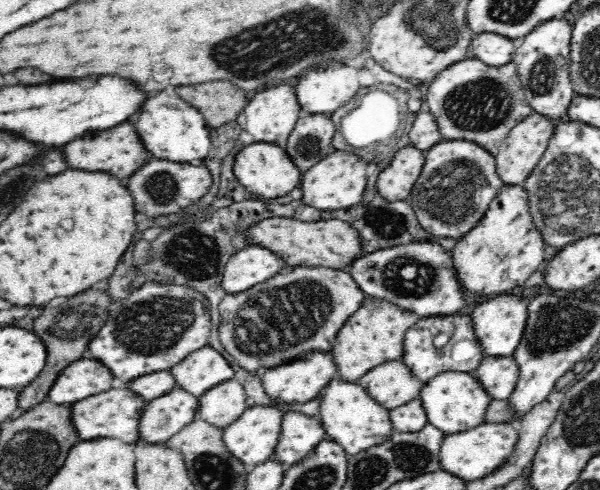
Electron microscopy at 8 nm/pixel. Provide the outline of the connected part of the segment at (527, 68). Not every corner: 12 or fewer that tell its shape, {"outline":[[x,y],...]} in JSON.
{"outline":[[572,26],[523,36],[513,62],[534,112],[568,121]]}

